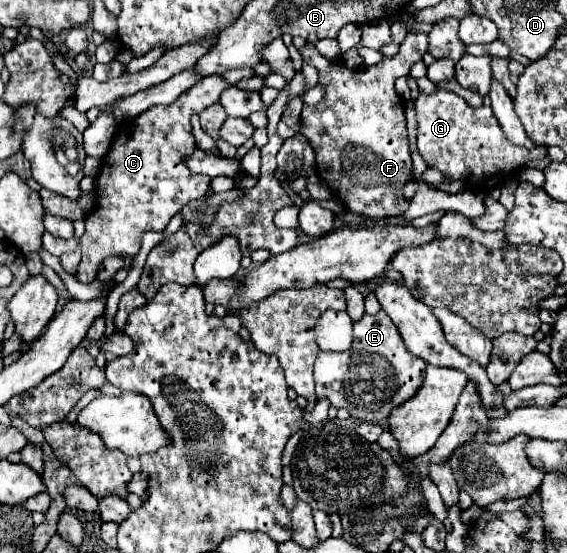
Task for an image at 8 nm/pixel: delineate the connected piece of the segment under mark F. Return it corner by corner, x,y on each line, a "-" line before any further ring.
408,33
400,45
400,51
394,57
384,57
378,65
366,69
348,69
342,63
332,63
322,57
314,45
306,45
300,53
306,63
312,63
320,73
320,85
326,89
324,99
318,105
304,105
300,119
300,133
310,141
316,153
316,169
320,179
330,187
330,191
342,201
342,205
362,215
364,219
380,219
404,213
408,209
408,201
404,197
404,185
410,181
410,153
408,153
408,133
406,133
406,117
404,117
404,101
394,91
394,81
402,75
408,75
410,67
422,59
428,51
428,35
426,33

